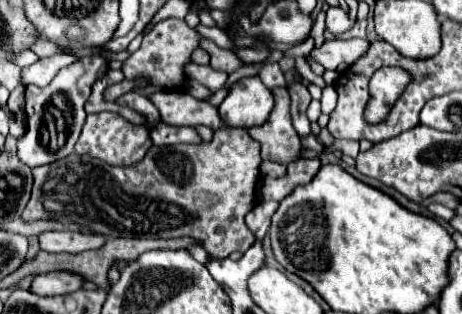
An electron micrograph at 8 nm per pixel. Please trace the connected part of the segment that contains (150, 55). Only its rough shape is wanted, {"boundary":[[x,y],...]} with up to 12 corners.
{"boundary":[[180,18],[144,36],[122,72],[186,90],[184,66],[202,36]]}

